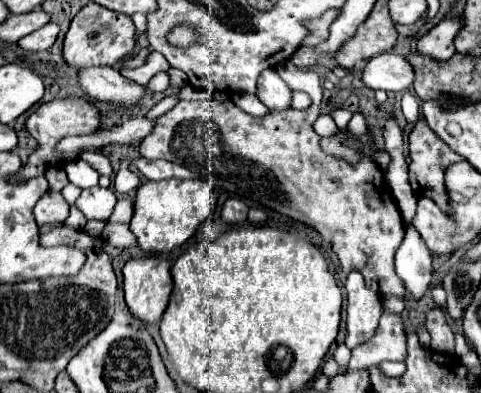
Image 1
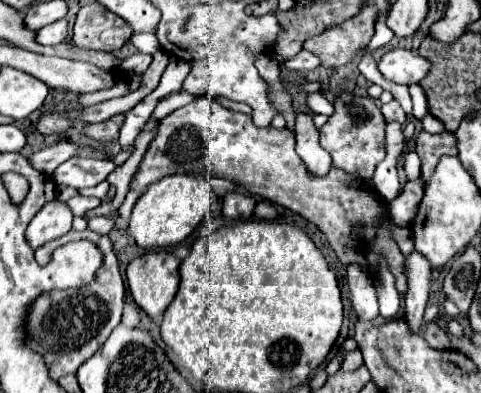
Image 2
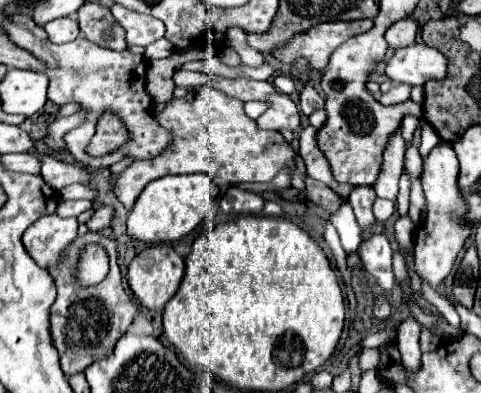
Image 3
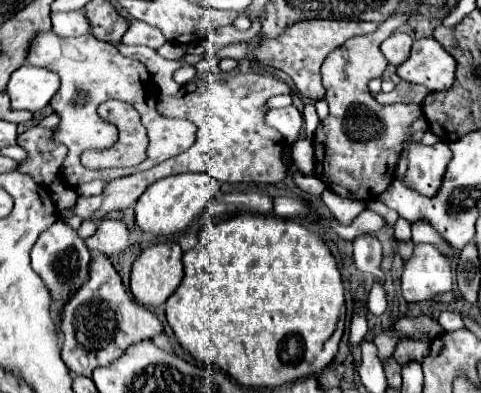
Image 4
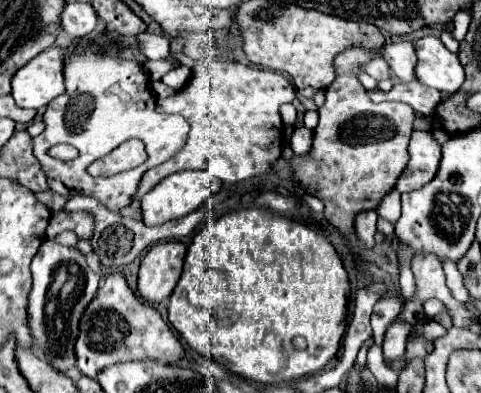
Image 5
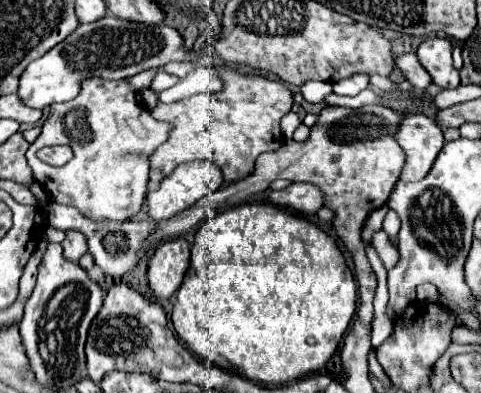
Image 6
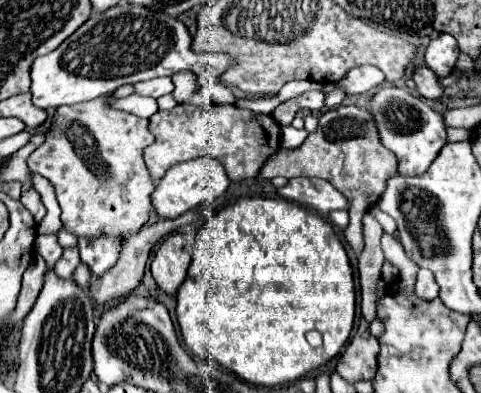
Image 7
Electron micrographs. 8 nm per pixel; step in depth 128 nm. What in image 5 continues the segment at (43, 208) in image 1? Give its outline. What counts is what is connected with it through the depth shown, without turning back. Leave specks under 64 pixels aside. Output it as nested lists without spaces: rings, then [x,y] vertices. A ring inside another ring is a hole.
[[[46,240],[42,242],[36,258],[32,260],[32,290],[28,296],[28,328],[32,332],[38,354],[44,360],[48,360],[48,364],[52,364],[52,368],[56,368],[58,372],[66,374],[68,370],[76,368],[74,344],[76,344],[76,336],[80,334],[80,316],[84,314],[84,308],[88,308],[88,304],[94,300],[98,282],[100,282],[100,276],[96,276],[88,268],[86,256],[78,248],[66,248],[54,240]],[[50,296],[54,296],[56,300],[56,312],[48,322],[46,304]]]

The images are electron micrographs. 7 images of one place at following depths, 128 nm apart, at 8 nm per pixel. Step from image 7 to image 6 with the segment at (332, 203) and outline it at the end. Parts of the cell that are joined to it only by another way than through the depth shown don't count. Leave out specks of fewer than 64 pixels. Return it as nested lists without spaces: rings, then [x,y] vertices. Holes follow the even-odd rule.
[[[292,182],[288,188],[272,192],[270,202],[302,214],[316,214],[326,204],[320,188],[310,182]]]

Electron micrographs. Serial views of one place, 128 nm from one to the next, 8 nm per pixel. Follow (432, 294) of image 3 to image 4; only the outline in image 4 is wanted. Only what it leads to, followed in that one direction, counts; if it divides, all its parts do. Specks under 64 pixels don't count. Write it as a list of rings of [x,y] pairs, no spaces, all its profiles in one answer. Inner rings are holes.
[[[442,310],[440,316],[438,316],[438,324],[440,324],[446,332],[452,332],[452,330],[462,328],[460,316],[458,316],[456,312],[452,312],[452,310]]]

